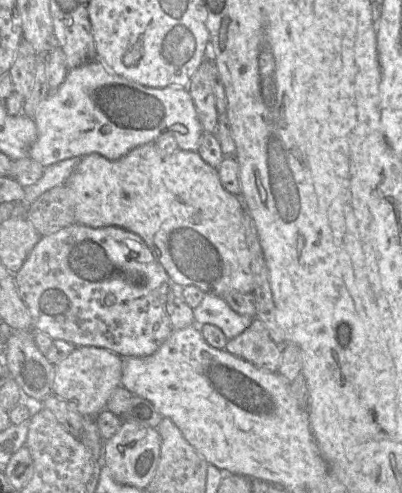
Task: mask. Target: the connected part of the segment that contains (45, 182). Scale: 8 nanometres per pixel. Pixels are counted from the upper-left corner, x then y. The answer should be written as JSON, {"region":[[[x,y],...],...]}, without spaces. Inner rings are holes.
{"region":[[[72,157],[46,167],[43,176],[35,184],[24,188],[24,197],[21,203],[29,206],[49,189],[64,184],[73,174],[79,161],[80,158]]]}

